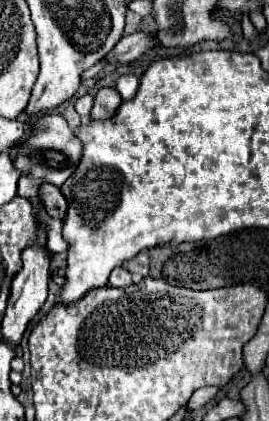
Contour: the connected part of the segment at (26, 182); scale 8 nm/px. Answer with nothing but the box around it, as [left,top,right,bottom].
[18,178,42,202]

